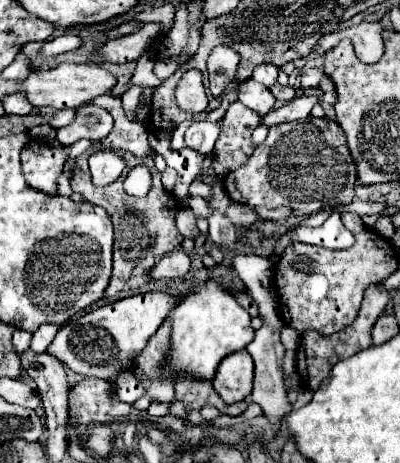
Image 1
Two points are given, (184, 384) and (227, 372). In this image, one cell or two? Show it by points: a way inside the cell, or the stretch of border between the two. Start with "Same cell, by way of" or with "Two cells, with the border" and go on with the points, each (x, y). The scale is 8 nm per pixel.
Two cells, with the border (212, 381), (215, 392), (224, 400), (224, 403), (233, 405), (237, 402), (249, 401)

